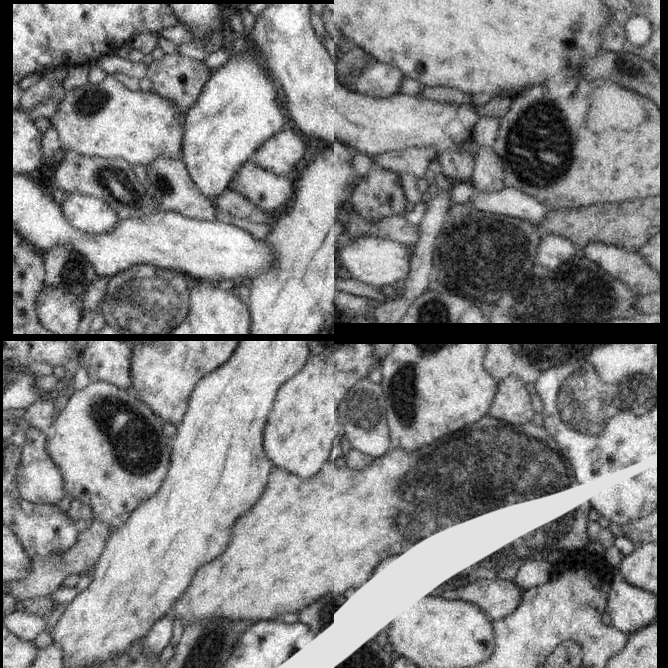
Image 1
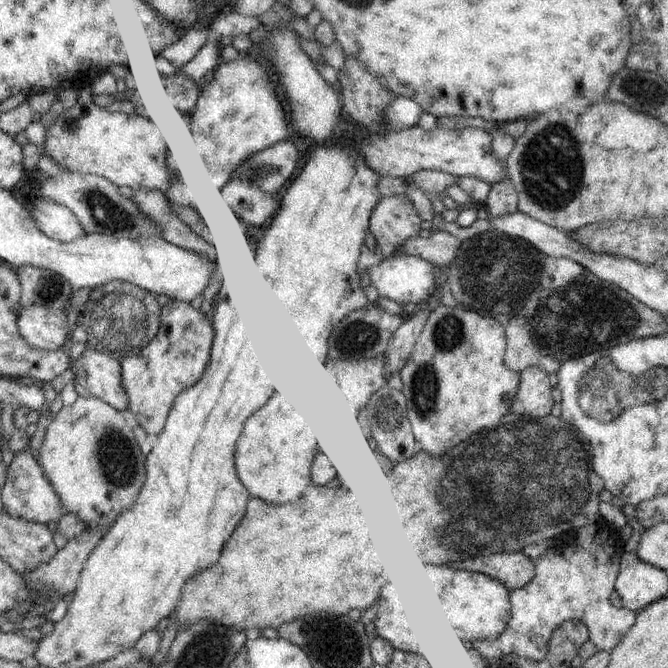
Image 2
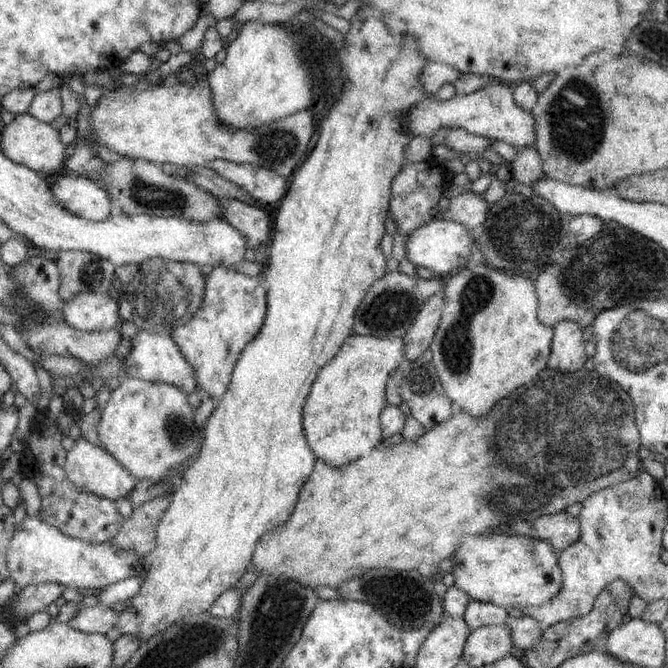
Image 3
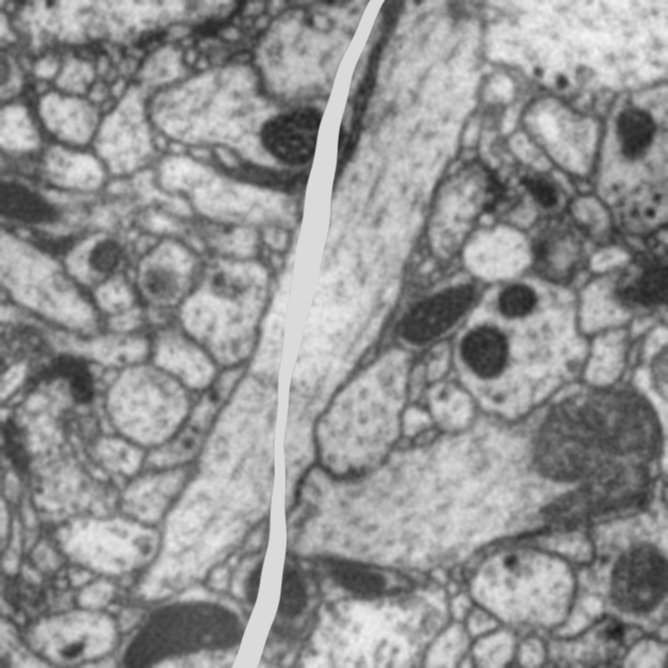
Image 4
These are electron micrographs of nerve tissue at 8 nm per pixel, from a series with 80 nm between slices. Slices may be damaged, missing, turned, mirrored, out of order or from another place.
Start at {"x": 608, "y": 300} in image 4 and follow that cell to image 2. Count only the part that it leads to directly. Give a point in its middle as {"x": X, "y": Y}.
{"x": 521, "y": 352}

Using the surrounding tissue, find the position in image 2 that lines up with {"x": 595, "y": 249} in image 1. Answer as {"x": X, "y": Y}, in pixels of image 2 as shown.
{"x": 605, "y": 270}

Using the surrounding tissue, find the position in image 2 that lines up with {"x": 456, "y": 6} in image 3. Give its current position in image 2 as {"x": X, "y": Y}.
{"x": 438, "y": 45}

